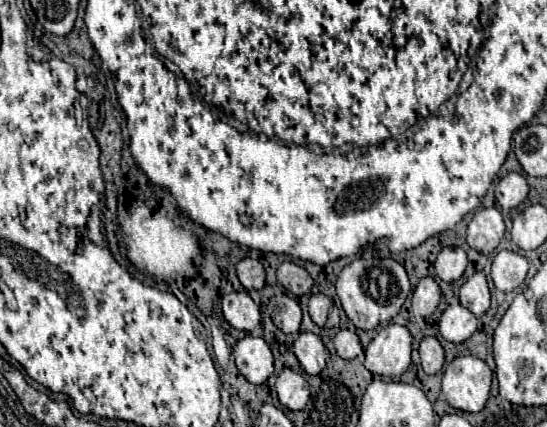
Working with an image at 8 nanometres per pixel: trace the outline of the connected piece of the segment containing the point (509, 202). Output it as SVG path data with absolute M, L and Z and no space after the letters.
M510 172L508 176L504 176L498 184L496 184L496 200L502 208L514 208L518 206L526 194L528 194L528 184L526 184L526 178L522 174L516 174L516 172Z

